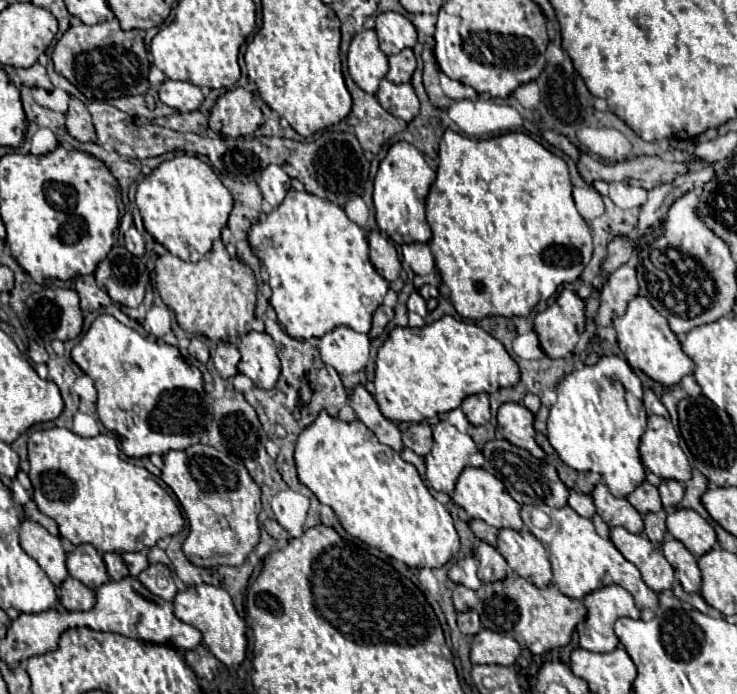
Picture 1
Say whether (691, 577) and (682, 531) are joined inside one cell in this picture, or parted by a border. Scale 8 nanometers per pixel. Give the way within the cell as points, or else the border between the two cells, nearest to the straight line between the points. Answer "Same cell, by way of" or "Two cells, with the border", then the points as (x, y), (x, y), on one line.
Two cells, with the border (669, 536), (677, 539), (677, 541), (681, 541), (697, 559)

